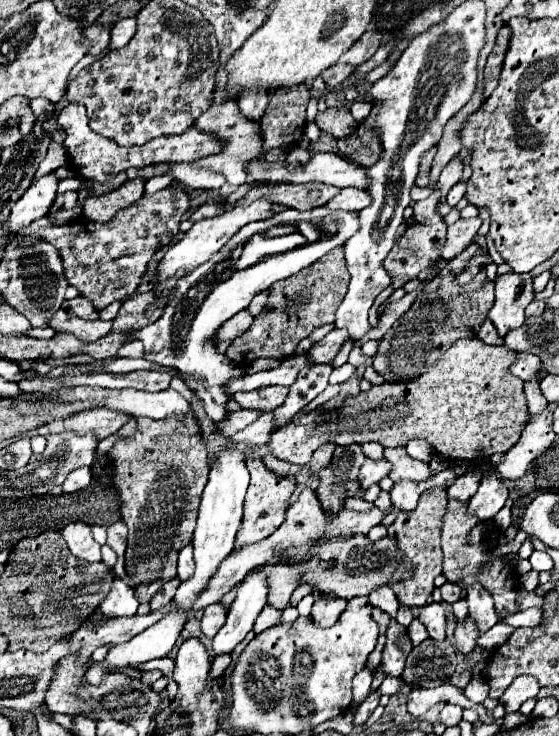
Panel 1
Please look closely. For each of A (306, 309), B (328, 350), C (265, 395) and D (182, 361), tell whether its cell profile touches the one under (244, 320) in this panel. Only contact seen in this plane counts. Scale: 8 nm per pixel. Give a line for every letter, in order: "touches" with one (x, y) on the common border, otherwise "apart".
A: touches (245, 331)
B: apart
C: apart
D: touches (227, 321)

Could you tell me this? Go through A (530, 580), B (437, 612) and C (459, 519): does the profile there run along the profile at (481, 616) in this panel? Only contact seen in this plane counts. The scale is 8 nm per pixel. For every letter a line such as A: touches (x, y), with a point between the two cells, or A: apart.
A: apart
B: apart
C: touches (489, 594)

